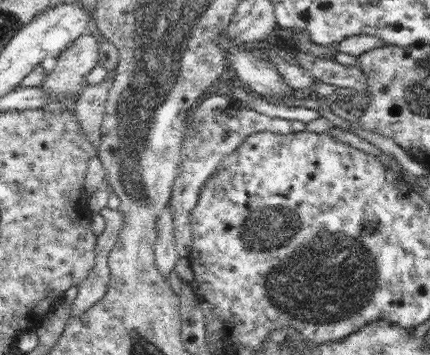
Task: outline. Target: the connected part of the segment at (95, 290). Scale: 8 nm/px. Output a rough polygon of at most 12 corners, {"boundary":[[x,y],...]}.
{"boundary":[[100,215],[106,231],[96,241],[96,261],[74,299],[72,315],[102,301],[110,289],[110,251],[122,231],[122,215]]}

